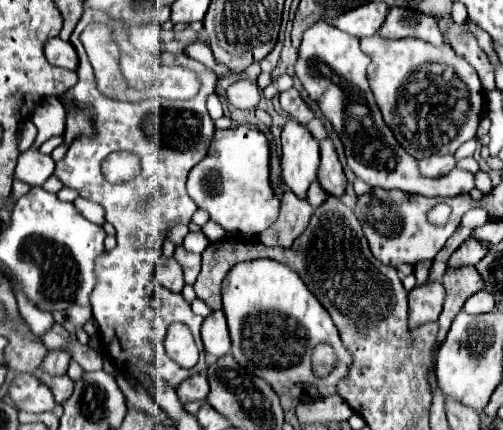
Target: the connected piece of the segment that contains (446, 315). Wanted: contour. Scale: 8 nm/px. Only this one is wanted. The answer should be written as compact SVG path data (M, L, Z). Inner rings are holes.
M464 266L464 268L458 268L458 270L448 270L442 278L442 284L446 288L446 302L444 302L444 310L438 318L438 338L436 338L436 348L434 348L434 354L438 350L438 346L446 340L446 334L450 330L450 324L452 320L456 318L456 314L462 310L464 302L480 292L484 288L484 280L482 276L478 274L478 270L474 266Z

